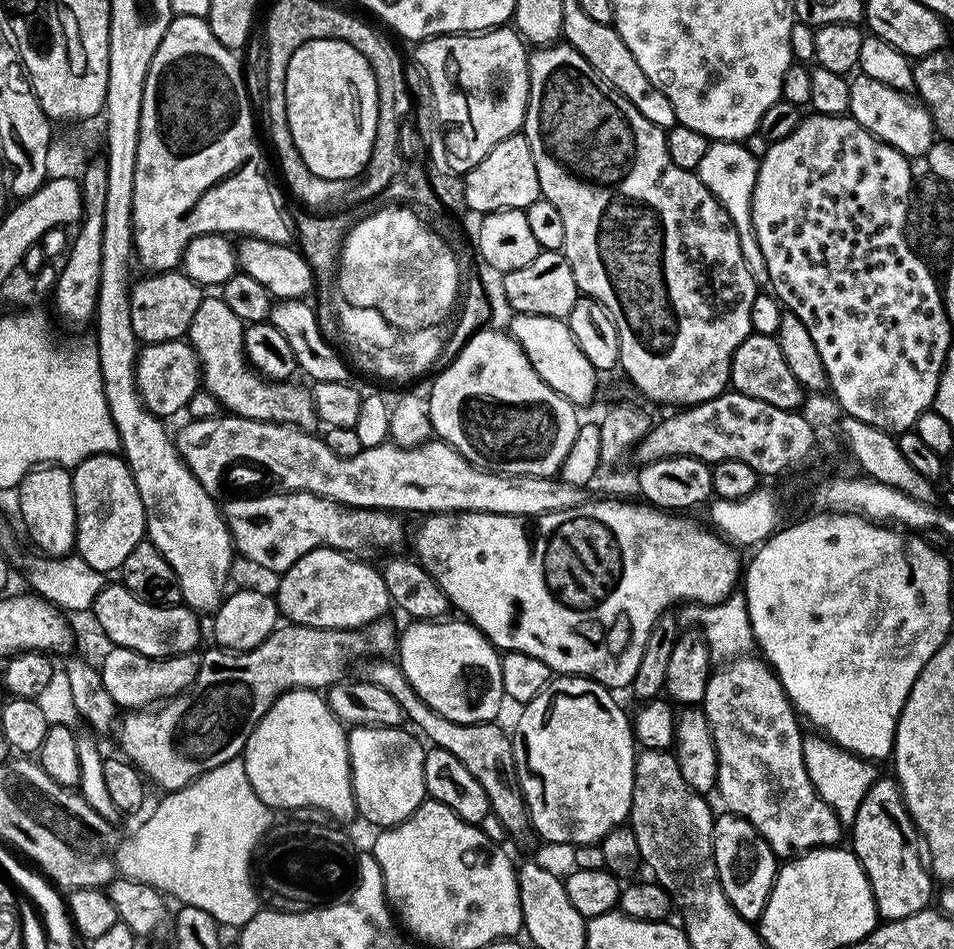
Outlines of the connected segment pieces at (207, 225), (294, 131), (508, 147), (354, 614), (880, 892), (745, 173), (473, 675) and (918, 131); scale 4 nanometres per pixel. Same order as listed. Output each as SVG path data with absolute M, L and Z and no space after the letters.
M173 15L170 26L166 30L166 34L162 38L162 42L158 46L158 50L154 54L154 58L150 62L150 70L146 74L146 90L142 94L142 126L140 127L140 137L138 138L138 166L134 170L134 206L132 207L132 227L134 229L132 233L132 242L134 245L134 260L137 265L141 264L144 267L143 271L148 274L155 274L158 272L171 272L181 267L184 251L186 246L194 238L199 236L205 236L211 232L219 232L221 234L233 234L232 232L241 232L239 235L244 238L255 238L257 240L265 240L271 244L288 244L293 239L294 228L288 220L284 217L284 212L280 209L280 204L276 201L276 196L272 193L272 188L268 185L268 180L264 177L264 164L260 161L260 148L256 145L256 132L252 129L252 111L254 111L253 105L249 101L249 94L247 88L245 88L245 73L242 71L242 64L236 61L237 53L233 49L222 46L222 42L218 42L218 38L214 38L214 34L210 30L207 19L202 16L178 16Z
M316 40L306 41L295 50L286 66L286 114L294 146L298 146L302 162L318 178L352 182L367 169L378 126L378 110L371 66L354 47L344 41Z
M522 134L498 142L498 146L494 146L494 150L490 150L490 154L486 154L486 158L478 162L478 166L463 173L463 177L468 212L472 214L501 212L507 208L523 210L530 207L535 200L541 199L538 170L534 170L530 142Z
M315 548L310 550L298 562L294 562L279 577L280 585L274 589L276 607L285 621L310 626L311 628L338 628L341 630L360 630L381 619L387 608L393 607L390 594L386 590L386 582L382 578L380 568L371 568L367 559L357 558L347 552L339 552L333 548Z
M877 778L870 790L866 790L866 798L862 798L862 806L858 806L850 832L850 851L858 858L870 882L876 915L881 921L910 918L925 911L931 905L928 904L931 900L933 903L934 877L922 859L922 837L916 830L916 823L904 804L904 795L895 779Z
M712 142L709 143L705 156L702 158L698 175L700 180L718 198L718 202L730 214L732 225L736 227L736 233L742 246L742 258L750 270L750 274L756 279L757 285L768 284L768 271L766 270L766 258L762 258L762 250L758 250L758 238L752 229L752 195L754 194L754 182L756 181L757 157L752 157L752 152L740 142Z
M441 618L439 620L422 620L409 623L409 628L403 629L398 640L398 663L406 674L410 686L423 698L427 704L442 718L450 718L450 722L463 724L486 724L497 719L500 703L505 703L506 697L502 686L501 653L495 644L489 642L467 619Z
M863 74L851 77L848 112L858 122L858 126L870 130L874 138L894 146L894 150L909 158L924 158L938 136L936 124L926 105L921 104L915 95L900 92L886 82L878 82L878 78Z

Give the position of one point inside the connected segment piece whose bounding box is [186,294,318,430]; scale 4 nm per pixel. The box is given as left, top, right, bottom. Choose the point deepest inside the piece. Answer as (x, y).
(217, 334)

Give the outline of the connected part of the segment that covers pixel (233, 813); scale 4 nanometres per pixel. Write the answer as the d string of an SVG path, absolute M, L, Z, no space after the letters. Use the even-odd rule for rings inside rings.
M243 759L222 762L222 766L214 766L214 770L202 774L199 780L161 797L160 805L148 816L149 822L156 824L156 829L152 829L148 824L142 824L130 840L123 839L117 845L114 856L117 873L125 879L158 888L169 897L177 896L181 905L189 904L198 910L212 912L214 908L212 904L224 904L225 922L233 930L243 928L258 911L257 889L254 887L253 873L250 871L254 864L256 846L274 824L273 809L269 808L266 802L262 802L254 786L250 786L250 778L246 774Z

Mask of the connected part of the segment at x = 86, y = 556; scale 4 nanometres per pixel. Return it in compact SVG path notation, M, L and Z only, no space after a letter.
M98 454L87 456L81 464L71 469L74 486L74 506L76 507L76 547L78 555L96 571L103 574L115 573L126 562L130 550L145 539L144 507L138 494L138 486L128 469L128 463L120 454Z

